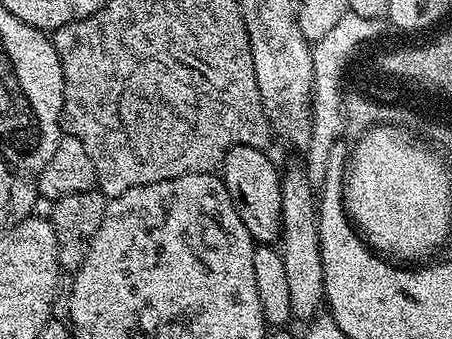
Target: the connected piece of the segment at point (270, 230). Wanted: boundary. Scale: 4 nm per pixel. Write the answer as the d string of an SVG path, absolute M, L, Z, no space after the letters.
M236 145L223 162L223 180L243 227L253 236L254 242L273 243L281 235L281 178L265 149Z

